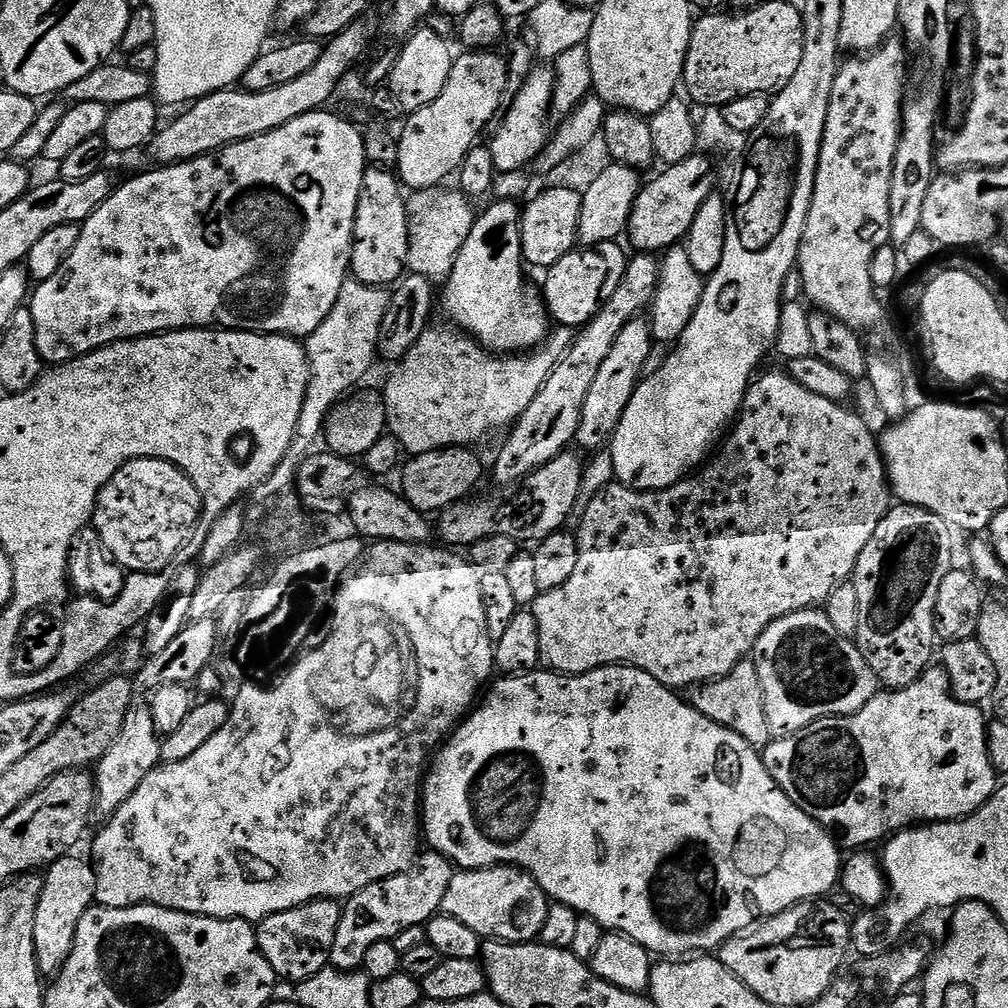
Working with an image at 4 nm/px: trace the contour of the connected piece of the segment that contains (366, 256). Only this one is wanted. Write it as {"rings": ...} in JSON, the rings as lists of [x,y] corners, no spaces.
{"rings":[[[369,167],[364,174],[352,231],[351,275],[374,288],[395,285],[405,275],[407,252],[408,205],[402,185],[389,169]]]}

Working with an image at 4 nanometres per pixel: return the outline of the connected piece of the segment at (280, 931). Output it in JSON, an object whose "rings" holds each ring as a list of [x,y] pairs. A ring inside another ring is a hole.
{"rings":[[[311,900],[302,906],[270,914],[255,925],[260,953],[266,962],[270,962],[281,981],[299,982],[329,967],[332,948],[337,947],[336,935],[341,911],[341,901]]]}

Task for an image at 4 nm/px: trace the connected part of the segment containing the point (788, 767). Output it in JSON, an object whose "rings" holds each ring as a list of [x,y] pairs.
{"rings":[[[929,666],[924,669],[924,675],[920,677],[919,680],[915,680],[909,688],[898,688],[895,690],[880,690],[877,691],[874,698],[870,698],[870,702],[866,702],[866,706],[862,706],[862,710],[858,710],[852,716],[827,716],[821,720],[815,720],[812,724],[806,724],[797,727],[795,730],[789,731],[787,734],[781,735],[779,738],[773,739],[769,743],[768,747],[763,749],[762,759],[766,770],[774,778],[776,785],[784,791],[785,794],[790,798],[790,802],[794,802],[794,806],[798,806],[806,815],[810,818],[814,818],[814,822],[818,822],[823,828],[829,832],[837,841],[842,842],[844,840],[843,847],[848,850],[864,850],[872,844],[875,840],[880,840],[879,842],[887,841],[888,837],[898,833],[903,832],[906,828],[911,828],[913,826],[923,826],[929,822],[939,822],[942,820],[962,820],[965,816],[969,816],[971,812],[978,812],[983,804],[990,799],[994,793],[996,793],[998,787],[998,774],[992,768],[992,763],[988,757],[988,730],[986,727],[986,719],[980,713],[981,709],[975,704],[963,704],[958,702],[954,697],[952,697],[952,687],[950,686],[950,678],[948,677],[948,672],[942,666]]]}

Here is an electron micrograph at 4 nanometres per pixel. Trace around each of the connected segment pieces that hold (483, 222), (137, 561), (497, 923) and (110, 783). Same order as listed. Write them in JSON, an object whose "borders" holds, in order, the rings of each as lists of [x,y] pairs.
{"borders":[[[[496,200],[475,217],[469,237],[453,262],[452,272],[443,281],[444,297],[438,304],[444,307],[451,323],[459,331],[469,335],[481,348],[493,354],[523,354],[539,348],[550,335],[550,317],[543,299],[528,293],[524,285],[526,265],[520,254],[520,214],[521,209],[510,200]]],[[[168,456],[121,460],[102,482],[98,503],[96,521],[90,528],[100,528],[106,550],[116,552],[129,570],[166,570],[183,548],[193,544],[196,550],[202,549],[217,517],[203,505],[202,494],[183,472],[183,465]]],[[[498,864],[494,868],[470,868],[457,871],[450,882],[450,890],[446,890],[442,912],[443,915],[456,918],[463,925],[468,926],[474,934],[485,941],[499,940],[505,944],[526,944],[539,937],[549,907],[548,896],[538,886],[531,872],[515,866]]],[[[134,702],[126,716],[126,722],[122,724],[122,730],[118,738],[106,750],[106,754],[95,765],[94,779],[96,782],[96,804],[97,813],[111,814],[118,811],[122,802],[142,786],[142,778],[150,774],[161,763],[160,760],[161,733],[157,732],[152,717],[152,709],[147,703]]]]}

